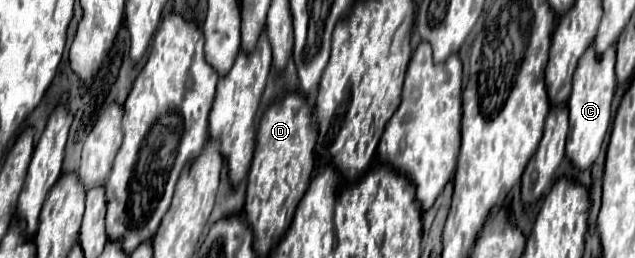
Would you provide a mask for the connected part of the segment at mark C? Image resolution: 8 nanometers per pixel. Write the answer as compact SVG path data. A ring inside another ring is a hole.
M589 45L579 59L573 75L573 89L567 101L569 107L569 133L567 133L567 157L577 169L589 169L599 155L601 143L611 123L611 99L615 93L615 47L611 45L603 55L595 53L595 45Z

